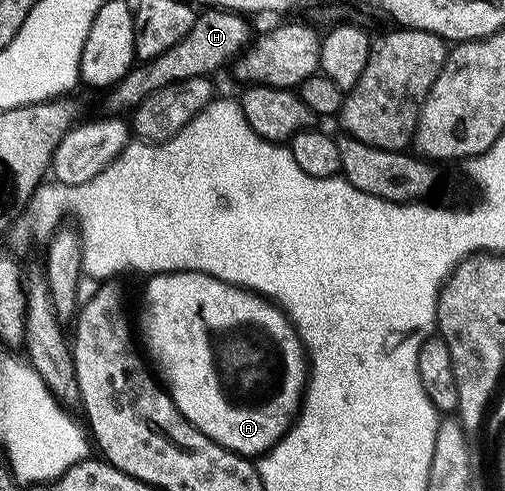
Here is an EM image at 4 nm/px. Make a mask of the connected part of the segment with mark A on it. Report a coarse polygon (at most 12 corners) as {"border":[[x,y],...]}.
{"border":[[151,274],[136,334],[197,430],[265,454],[308,359],[281,308]]}

